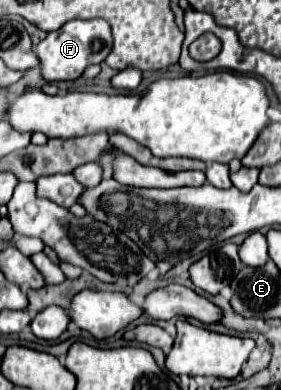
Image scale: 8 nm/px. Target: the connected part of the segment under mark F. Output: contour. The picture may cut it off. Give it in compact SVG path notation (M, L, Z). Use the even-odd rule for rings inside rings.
M103 18L91 20L71 20L55 32L49 32L45 40L35 46L35 54L41 60L43 78L49 82L57 80L77 80L87 66L101 64L113 48L111 28Z

